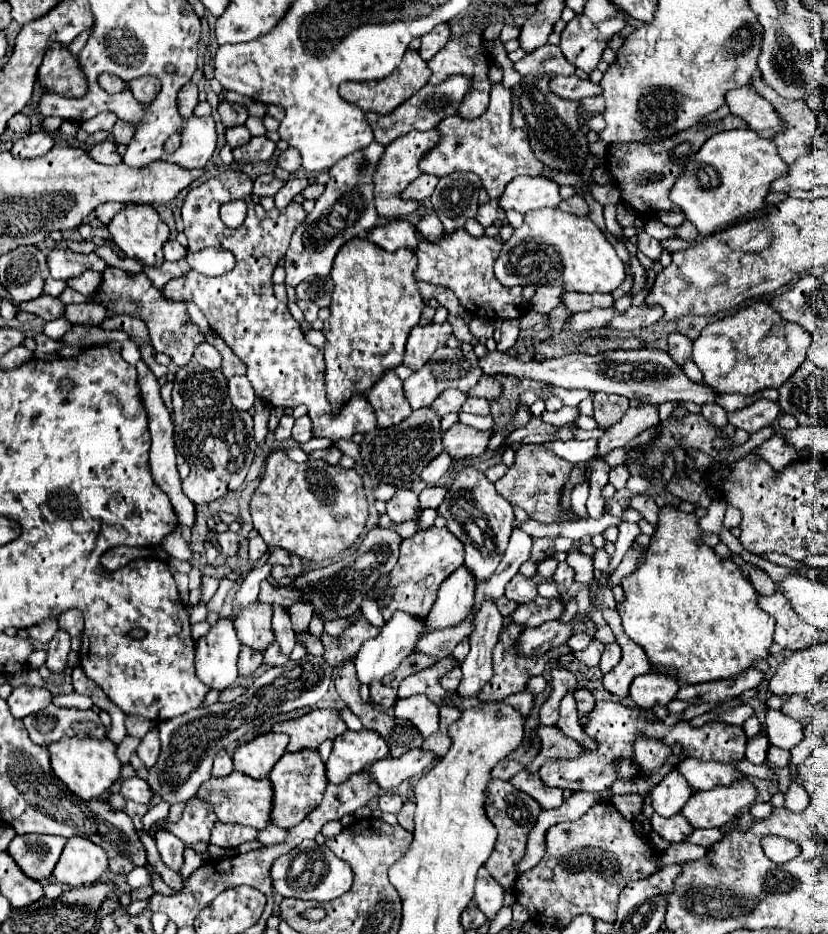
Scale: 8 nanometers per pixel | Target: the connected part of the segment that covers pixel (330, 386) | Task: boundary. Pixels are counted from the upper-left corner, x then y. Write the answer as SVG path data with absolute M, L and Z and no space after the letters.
M351 239L337 253L331 271L335 283L329 305L331 315L323 325L327 397L333 415L337 415L353 395L363 395L367 391L365 397L375 411L377 427L393 427L409 417L411 407L403 395L401 379L389 369L403 363L409 331L419 323L425 307L417 289L417 279L413 277L415 265L417 259L411 249L387 253L367 239Z

